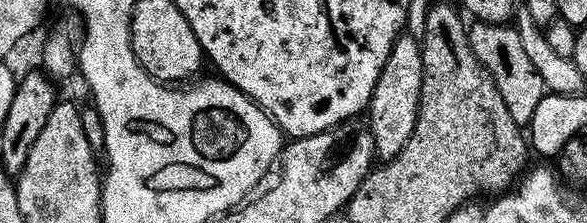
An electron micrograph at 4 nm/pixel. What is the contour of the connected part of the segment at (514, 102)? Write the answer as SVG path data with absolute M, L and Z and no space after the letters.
M473 20L468 25L468 38L470 47L474 47L474 55L490 71L494 83L498 87L498 95L502 95L502 103L506 103L506 111L510 111L510 119L521 127L526 127L530 119L534 119L534 110L538 103L542 103L545 95L545 87L542 83L542 75L534 71L534 63L526 55L522 48L522 39L518 39L518 31L508 23L495 25L489 21Z

